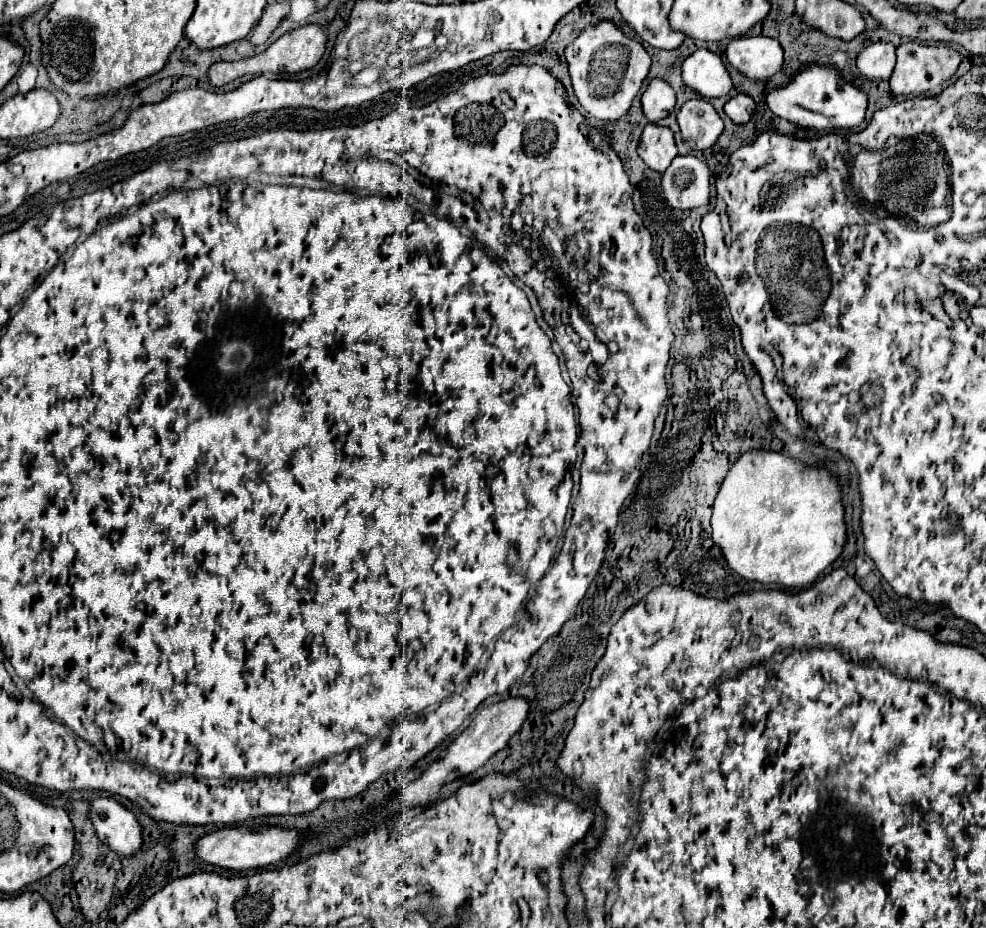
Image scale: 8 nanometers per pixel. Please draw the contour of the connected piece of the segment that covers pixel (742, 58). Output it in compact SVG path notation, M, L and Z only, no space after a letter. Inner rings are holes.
M734 37L728 47L728 61L750 79L766 81L782 69L782 45L772 37Z

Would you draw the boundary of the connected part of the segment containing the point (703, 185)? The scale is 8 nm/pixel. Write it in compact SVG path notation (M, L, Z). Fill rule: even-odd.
M676 157L664 171L662 187L674 209L688 211L704 207L710 201L710 169L698 157Z

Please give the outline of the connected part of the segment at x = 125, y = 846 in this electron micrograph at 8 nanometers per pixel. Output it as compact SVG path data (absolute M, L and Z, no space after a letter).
M112 797L90 801L88 817L100 841L108 843L118 855L130 857L142 847L142 829L136 817Z

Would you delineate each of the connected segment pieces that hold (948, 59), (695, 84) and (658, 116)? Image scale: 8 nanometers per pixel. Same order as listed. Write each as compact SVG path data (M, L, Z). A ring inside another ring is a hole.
M902 41L898 45L898 61L896 69L890 77L890 87L894 95L930 95L940 89L958 69L962 55L944 43L924 45L918 41Z
M698 49L686 57L682 65L682 77L684 83L698 91L704 99L724 97L732 89L732 79L722 57L708 49Z
M652 79L642 95L642 107L648 121L662 121L676 105L676 93L664 79Z

